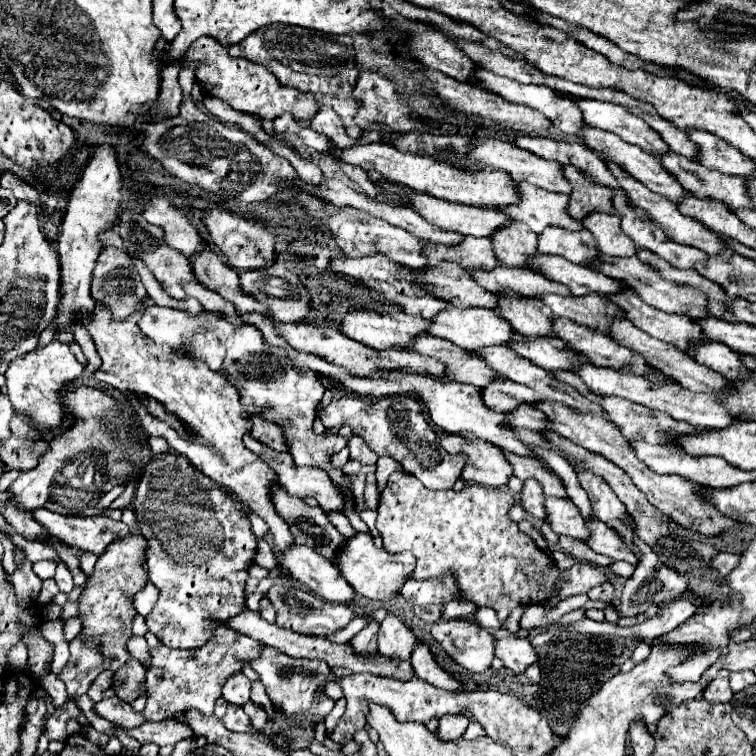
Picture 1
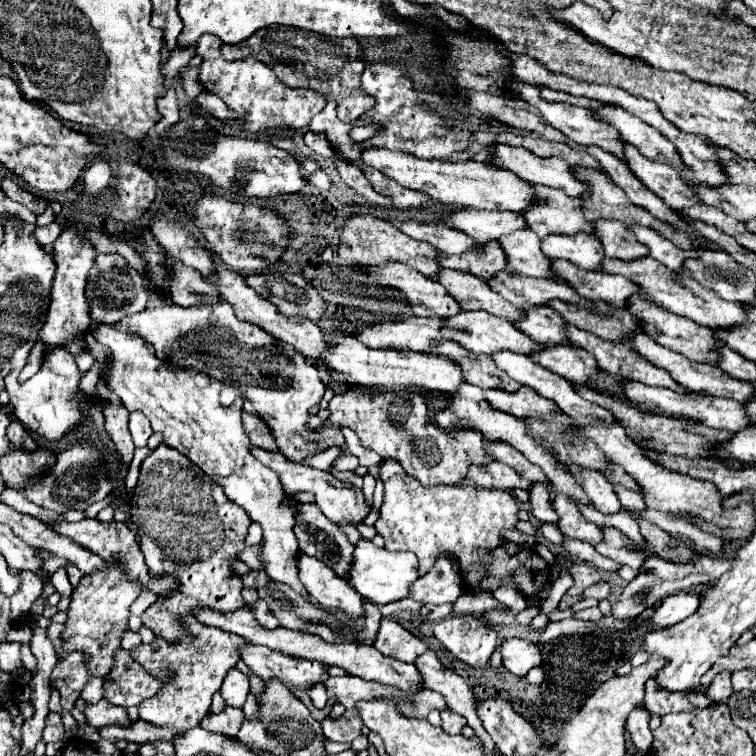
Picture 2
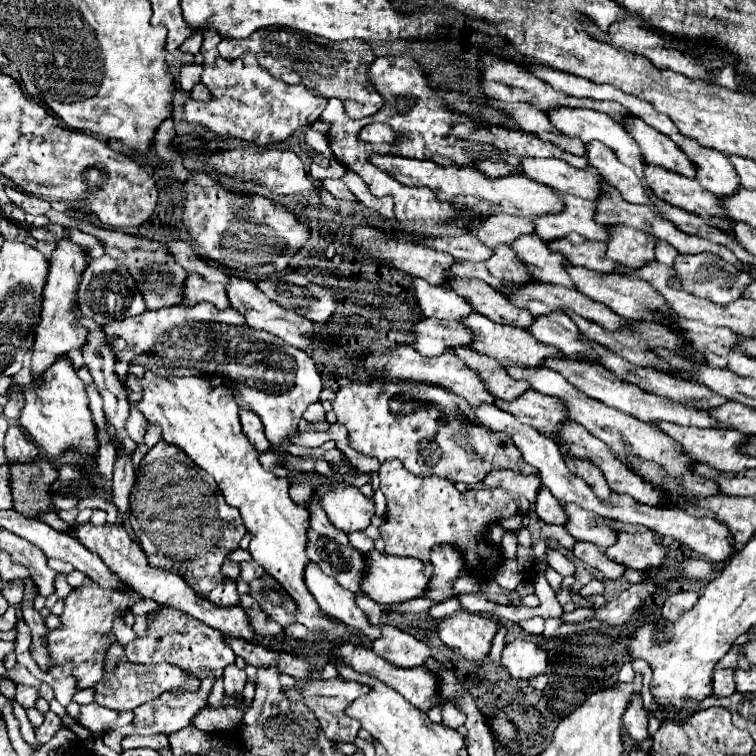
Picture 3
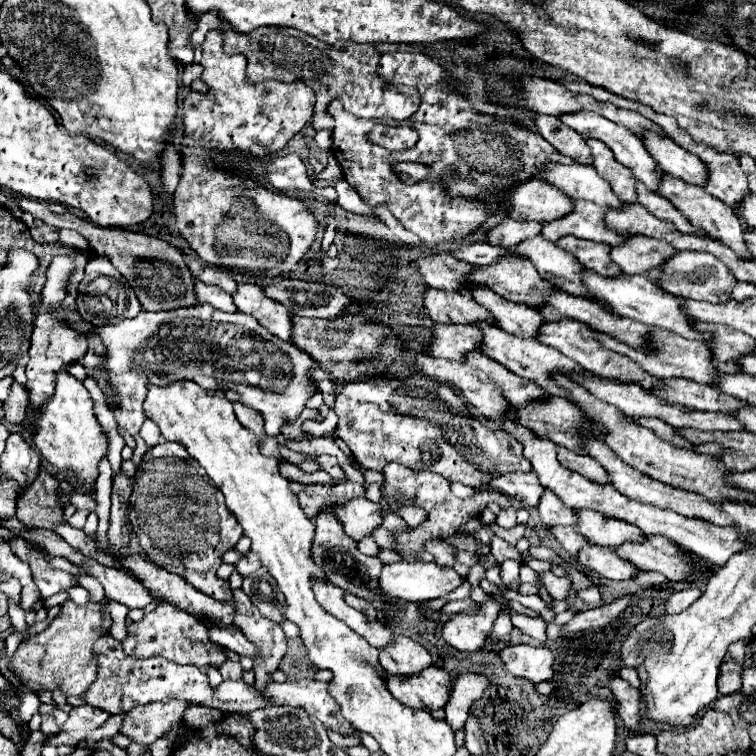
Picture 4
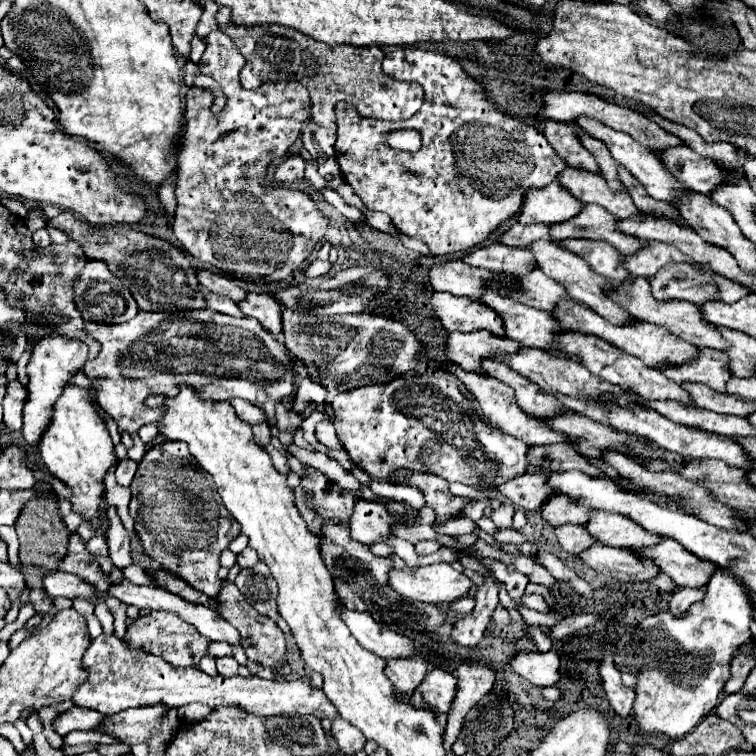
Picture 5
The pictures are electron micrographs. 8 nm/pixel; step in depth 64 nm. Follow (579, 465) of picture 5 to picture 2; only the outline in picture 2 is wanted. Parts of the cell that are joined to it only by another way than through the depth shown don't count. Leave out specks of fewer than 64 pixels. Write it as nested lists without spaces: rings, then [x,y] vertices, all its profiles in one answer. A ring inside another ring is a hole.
[[[570,464],[570,472],[572,476],[576,476],[576,480],[580,480],[584,492],[588,494],[590,502],[596,506],[598,512],[602,514],[616,514],[622,510],[622,504],[618,502],[612,484],[596,470],[578,466],[578,464]]]

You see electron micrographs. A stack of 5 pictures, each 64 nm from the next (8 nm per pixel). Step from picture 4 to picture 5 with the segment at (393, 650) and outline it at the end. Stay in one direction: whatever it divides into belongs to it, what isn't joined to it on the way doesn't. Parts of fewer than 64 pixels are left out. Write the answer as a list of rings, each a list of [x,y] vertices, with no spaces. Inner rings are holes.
[[[422,654],[386,660],[386,676],[400,692],[412,692],[428,672],[428,660]]]

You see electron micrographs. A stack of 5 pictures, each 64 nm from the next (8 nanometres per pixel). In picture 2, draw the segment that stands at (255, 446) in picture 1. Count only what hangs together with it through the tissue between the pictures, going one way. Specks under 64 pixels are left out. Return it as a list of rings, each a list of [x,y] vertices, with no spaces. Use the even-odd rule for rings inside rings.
[[[252,446],[252,454],[268,468],[272,468],[274,472],[278,472],[280,476],[280,482],[284,484],[284,490],[288,492],[288,496],[292,494],[298,494],[298,492],[310,492],[316,496],[316,504],[318,508],[324,512],[324,516],[328,520],[332,520],[334,524],[340,524],[340,522],[348,522],[348,524],[354,524],[354,522],[362,522],[364,516],[370,512],[370,506],[364,502],[364,496],[362,496],[362,490],[352,486],[350,482],[342,482],[338,478],[334,478],[332,474],[328,472],[322,472],[322,470],[316,470],[312,466],[306,466],[306,464],[294,464],[290,462],[282,452],[268,452],[264,448],[258,448],[258,446]]]

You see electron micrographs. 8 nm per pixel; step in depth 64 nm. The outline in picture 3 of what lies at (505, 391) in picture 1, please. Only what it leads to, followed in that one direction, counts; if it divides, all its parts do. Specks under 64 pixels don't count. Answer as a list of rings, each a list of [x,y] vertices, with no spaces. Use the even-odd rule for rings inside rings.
[[[534,390],[524,392],[524,396],[520,396],[512,402],[494,398],[494,404],[500,410],[512,412],[516,416],[516,420],[520,420],[522,424],[534,426],[538,432],[542,432],[550,438],[554,438],[554,434],[558,432],[560,422],[566,420],[566,406],[562,404],[562,400],[558,400],[554,396],[538,394]]]

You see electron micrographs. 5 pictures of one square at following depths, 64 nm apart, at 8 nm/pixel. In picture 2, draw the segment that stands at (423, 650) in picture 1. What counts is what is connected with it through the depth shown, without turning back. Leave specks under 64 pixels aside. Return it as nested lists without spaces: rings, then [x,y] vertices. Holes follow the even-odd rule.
[[[432,650],[420,654],[414,664],[422,672],[424,686],[430,690],[442,692],[450,704],[450,710],[460,716],[466,716],[468,726],[472,726],[476,730],[476,736],[482,740],[484,748],[494,748],[492,738],[488,736],[488,732],[484,732],[484,726],[480,724],[480,720],[476,716],[474,696],[472,696],[472,690],[466,684],[466,680],[462,676],[454,674],[452,670],[444,668]]]

